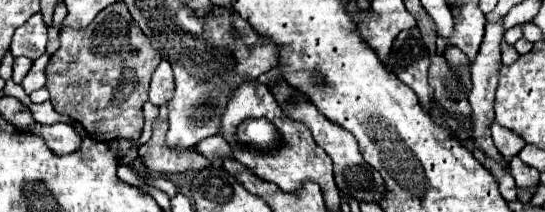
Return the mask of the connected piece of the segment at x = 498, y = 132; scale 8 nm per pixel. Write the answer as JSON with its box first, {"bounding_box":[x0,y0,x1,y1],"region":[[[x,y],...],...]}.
{"bounding_box":[490,121,526,161],"region":[[[496,121],[490,125],[490,131],[492,131],[492,137],[494,137],[494,145],[498,147],[498,151],[502,153],[502,157],[506,161],[510,161],[514,155],[518,155],[520,149],[526,145],[526,141],[518,133],[502,127]]]}

